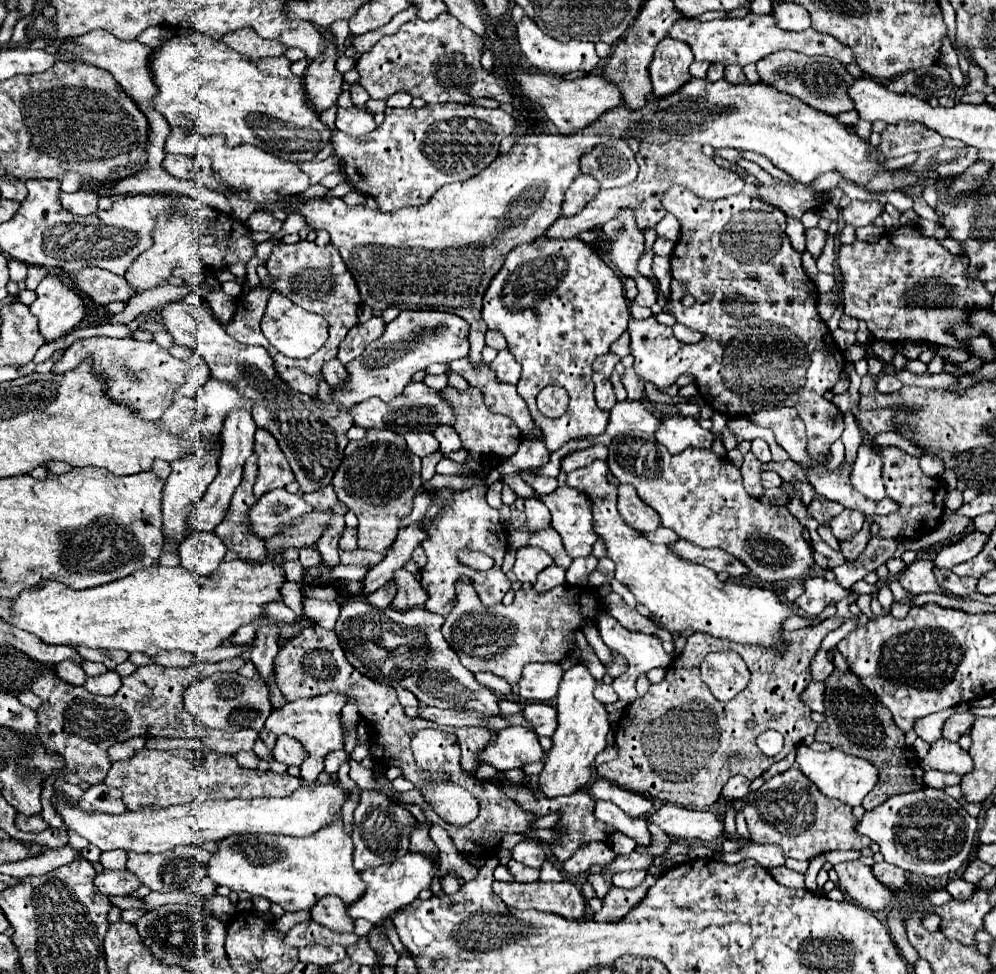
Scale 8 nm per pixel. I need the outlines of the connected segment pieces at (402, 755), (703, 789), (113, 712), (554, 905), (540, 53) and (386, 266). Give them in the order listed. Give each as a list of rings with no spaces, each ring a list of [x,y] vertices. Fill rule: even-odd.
[[[315,624],[313,628],[305,628],[305,632],[299,632],[293,640],[289,640],[289,644],[283,644],[279,648],[279,654],[275,656],[275,684],[279,686],[285,700],[309,698],[309,696],[317,696],[321,692],[331,692],[331,690],[345,694],[347,700],[353,698],[359,706],[359,714],[363,716],[365,724],[375,734],[379,734],[379,742],[371,744],[371,756],[387,768],[399,766],[403,770],[403,778],[411,780],[415,786],[421,784],[421,780],[429,780],[431,772],[421,772],[417,768],[415,758],[411,756],[409,740],[417,730],[435,728],[435,724],[421,718],[405,716],[403,706],[397,702],[393,688],[359,674],[345,660],[345,652],[341,652],[335,632],[329,632]]]
[[[835,614],[817,626],[783,632],[781,640],[789,644],[783,654],[765,646],[733,644],[729,640],[695,632],[687,638],[685,650],[669,664],[663,682],[651,684],[645,696],[627,704],[625,716],[621,712],[615,732],[619,756],[613,762],[597,766],[597,774],[645,798],[693,810],[713,806],[733,774],[743,774],[749,780],[759,778],[771,764],[783,760],[795,746],[799,746],[805,736],[815,734],[817,724],[811,720],[811,710],[801,704],[799,694],[805,690],[805,684],[813,680],[809,662],[819,650],[821,640],[841,624],[843,618]],[[721,650],[739,652],[751,672],[747,688],[729,702],[719,702],[699,676],[703,658],[709,652]],[[765,730],[777,730],[785,736],[785,746],[775,758],[767,758],[755,746],[755,738]]]
[[[233,658],[233,660],[223,660],[219,664],[193,664],[193,666],[185,666],[185,668],[163,668],[159,664],[139,666],[131,676],[123,678],[123,686],[113,696],[91,694],[83,686],[67,684],[67,682],[59,680],[53,672],[45,670],[41,674],[41,678],[31,686],[31,690],[43,700],[41,708],[37,710],[37,716],[39,716],[39,738],[45,742],[45,746],[51,752],[57,752],[57,754],[61,754],[65,758],[65,776],[67,776],[67,780],[71,784],[79,784],[81,780],[89,782],[89,784],[101,784],[103,778],[107,776],[109,766],[111,766],[111,760],[107,756],[107,748],[111,744],[129,740],[133,736],[147,736],[147,738],[151,738],[151,736],[161,736],[161,738],[197,738],[197,740],[203,742],[205,748],[221,752],[221,754],[227,754],[227,756],[233,756],[239,750],[251,750],[253,742],[257,740],[257,732],[253,732],[253,730],[239,730],[235,734],[229,734],[229,732],[223,732],[223,730],[215,730],[215,740],[209,740],[207,734],[211,730],[205,728],[205,726],[199,726],[189,716],[189,712],[185,712],[185,708],[181,704],[189,684],[193,684],[193,680],[201,680],[205,676],[205,668],[207,666],[209,666],[209,674],[211,674],[211,672],[221,672],[221,670],[223,672],[235,672],[243,664],[245,664],[243,658]]]
[[[493,882],[493,892],[509,908],[533,908],[539,912],[559,914],[567,920],[581,920],[585,914],[585,898],[571,882]]]
[[[527,16],[521,20],[521,24],[517,26],[517,34],[519,34],[519,46],[521,52],[527,56],[529,64],[535,66],[537,70],[545,72],[545,74],[555,74],[555,76],[565,76],[569,72],[593,72],[599,64],[599,56],[593,48],[593,44],[589,42],[579,42],[579,40],[569,40],[569,42],[559,42],[551,36],[547,36],[545,32],[541,32],[537,28],[537,24],[533,24],[533,20],[529,20]]]
[[[691,78],[677,92],[659,98],[653,92],[647,96],[647,104],[643,108],[631,110],[625,104],[611,108],[601,116],[601,120],[591,126],[569,134],[533,134],[521,136],[513,144],[507,154],[499,154],[489,168],[481,174],[465,180],[453,182],[433,194],[433,198],[423,206],[395,210],[391,214],[383,214],[371,210],[367,206],[347,206],[341,198],[317,198],[303,202],[299,212],[307,224],[319,230],[327,230],[331,234],[333,246],[339,248],[349,272],[357,280],[363,304],[371,306],[375,314],[381,314],[385,308],[399,310],[441,310],[449,314],[457,314],[469,322],[469,342],[471,342],[471,362],[481,362],[481,350],[485,346],[485,330],[487,324],[481,318],[481,300],[483,294],[493,280],[493,276],[501,270],[507,254],[525,242],[535,242],[545,234],[545,230],[559,218],[561,202],[569,184],[581,174],[579,160],[587,152],[597,146],[607,146],[609,140],[639,140],[649,144],[665,144],[669,140],[683,142],[699,142],[709,144],[713,148],[735,148],[749,150],[769,158],[779,170],[787,172],[793,180],[801,184],[813,182],[817,176],[837,170],[843,178],[863,186],[873,176],[885,174],[879,172],[879,164],[885,162],[877,148],[869,150],[869,144],[863,142],[855,132],[849,132],[847,124],[841,124],[835,116],[819,112],[795,96],[785,92],[777,92],[773,86],[763,82],[757,84],[731,84],[727,80],[711,82],[707,78]]]

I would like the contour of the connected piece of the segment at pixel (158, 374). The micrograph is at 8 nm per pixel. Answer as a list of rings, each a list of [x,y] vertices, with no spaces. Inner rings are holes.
[[[87,338],[73,342],[65,354],[55,362],[53,374],[65,374],[67,370],[75,370],[83,360],[91,358],[91,368],[95,376],[103,382],[103,392],[117,404],[133,408],[137,416],[143,420],[159,420],[163,412],[167,412],[175,398],[194,398],[196,391],[202,388],[209,378],[191,376],[189,359],[186,362],[173,358],[165,348],[157,342],[147,340],[131,340],[131,338]],[[180,382],[173,394],[171,403],[171,384]]]

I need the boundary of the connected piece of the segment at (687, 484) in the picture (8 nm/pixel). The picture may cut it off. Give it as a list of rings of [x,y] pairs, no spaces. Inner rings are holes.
[[[639,432],[615,436],[609,446],[607,464],[613,476],[619,482],[633,484],[641,500],[661,516],[663,526],[675,530],[683,540],[693,542],[701,548],[721,548],[737,556],[751,570],[751,574],[763,582],[803,582],[807,578],[809,564],[813,564],[813,546],[807,544],[801,536],[805,526],[799,524],[799,520],[787,508],[763,504],[751,498],[743,488],[739,468],[735,468],[729,460],[719,458],[711,450],[703,448],[687,448],[677,456],[669,456],[667,448],[661,446],[655,436]]]

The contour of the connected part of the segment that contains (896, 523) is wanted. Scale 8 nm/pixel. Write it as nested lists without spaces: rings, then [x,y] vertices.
[[[879,448],[881,458],[883,458],[883,478],[885,478],[885,490],[887,490],[887,498],[891,498],[893,502],[899,504],[899,510],[895,514],[883,516],[883,518],[867,518],[863,528],[847,538],[847,540],[839,540],[841,546],[841,554],[851,562],[855,560],[867,546],[867,542],[871,540],[871,524],[879,526],[879,538],[901,538],[901,540],[913,540],[913,538],[921,538],[923,534],[935,530],[941,524],[941,514],[943,514],[943,500],[945,500],[945,492],[947,486],[941,480],[935,480],[927,474],[921,472],[919,468],[919,458],[909,456],[905,452],[901,452],[899,448]]]

